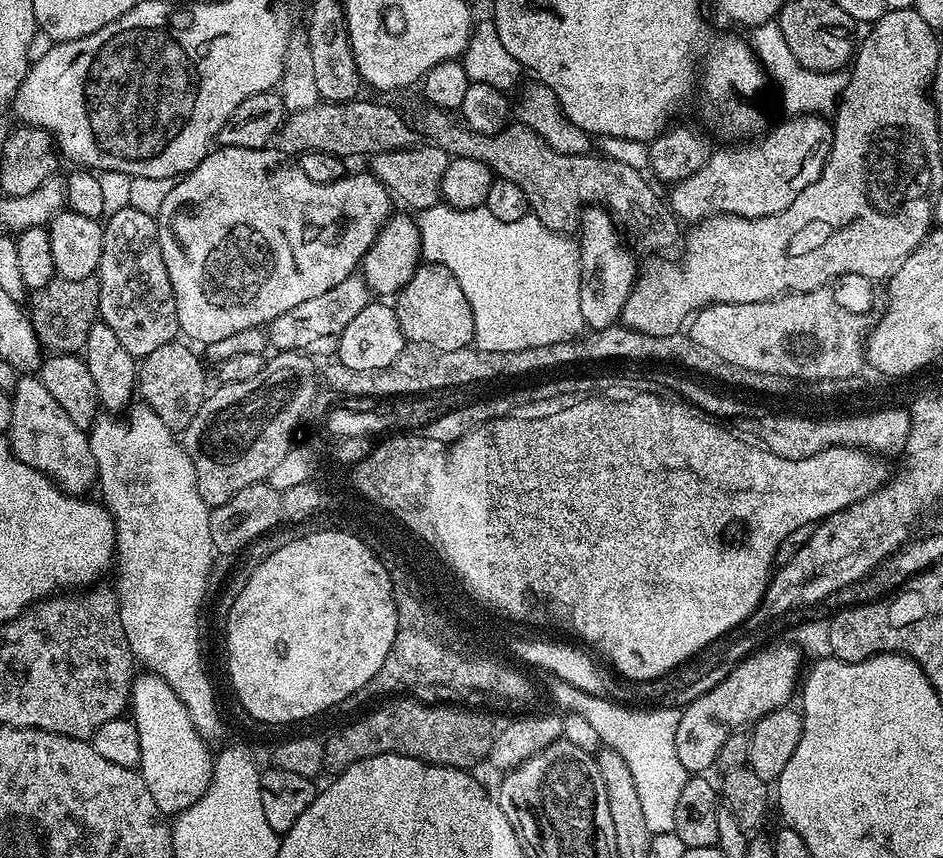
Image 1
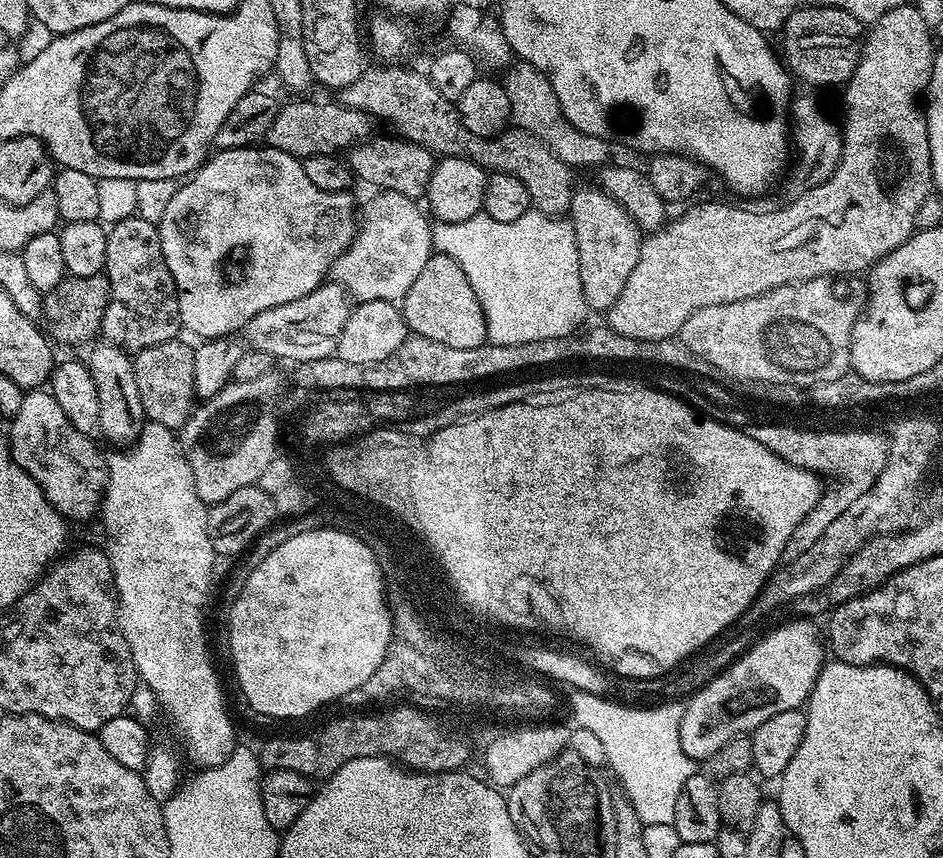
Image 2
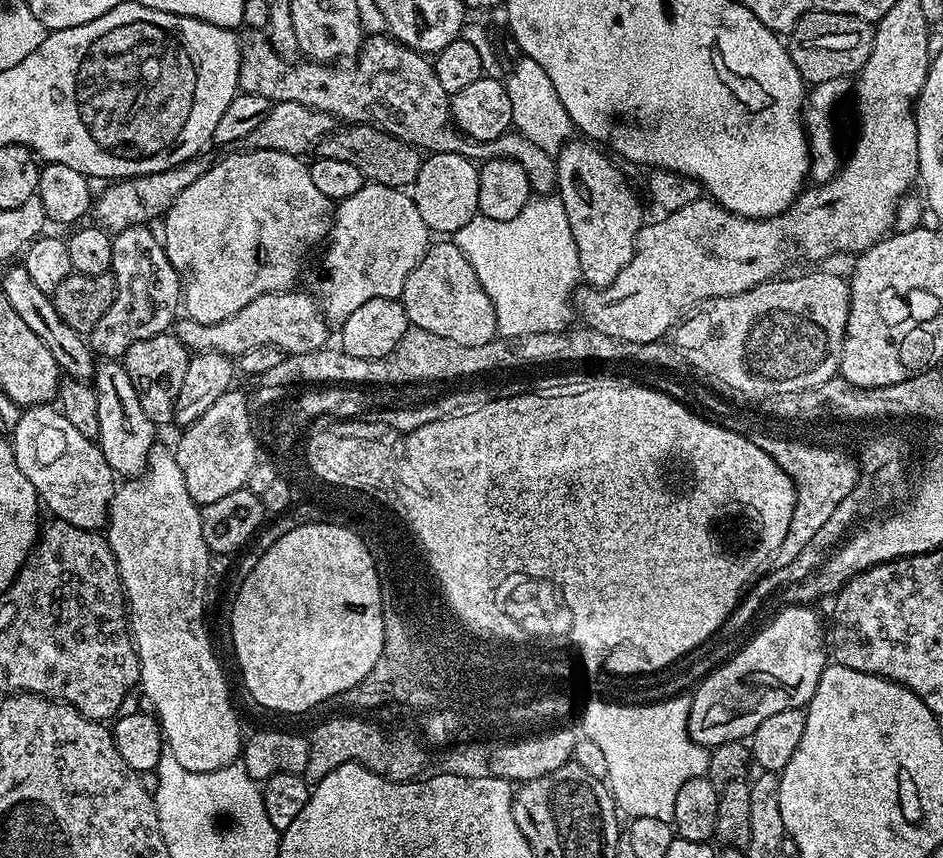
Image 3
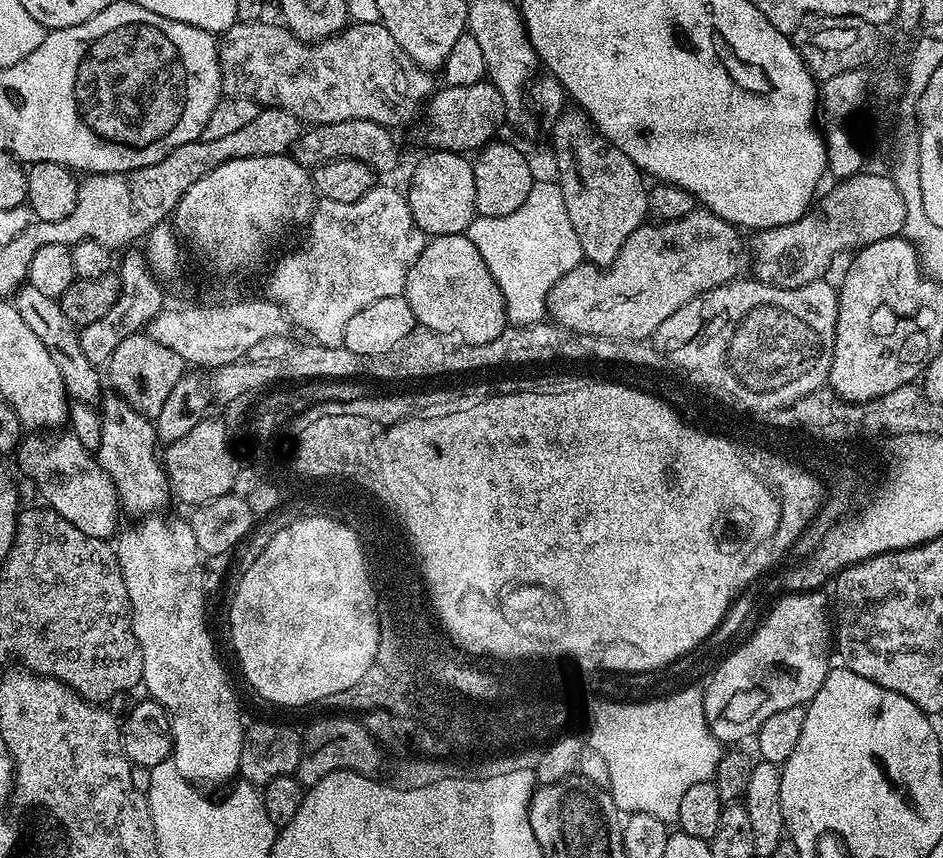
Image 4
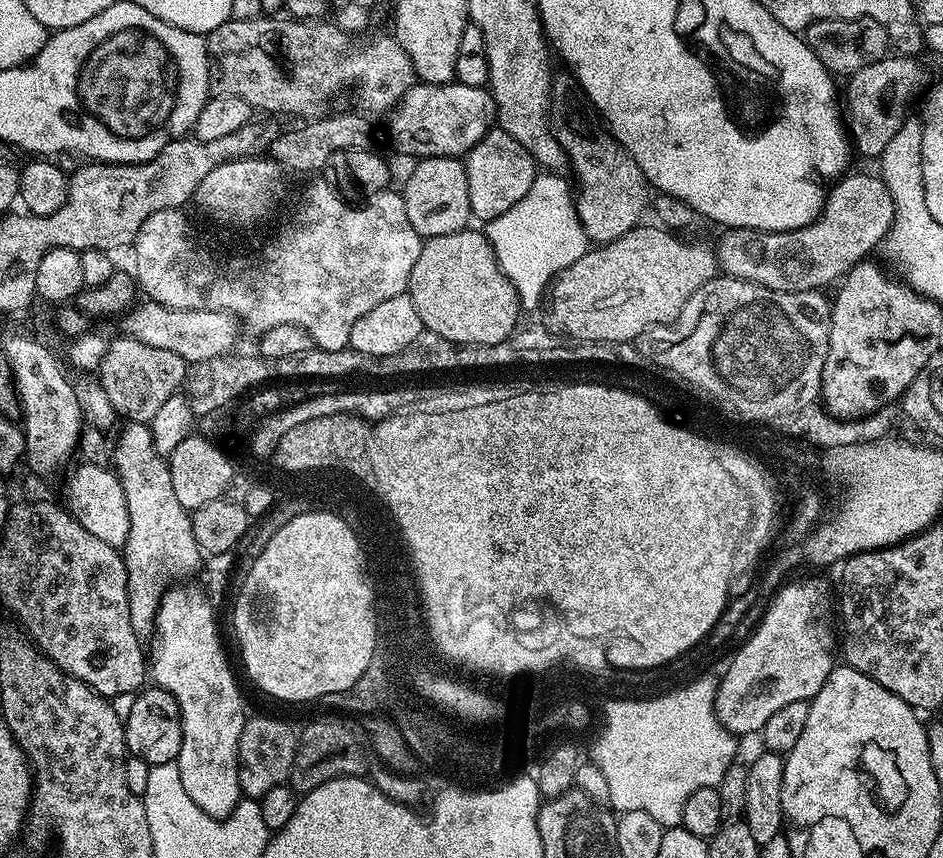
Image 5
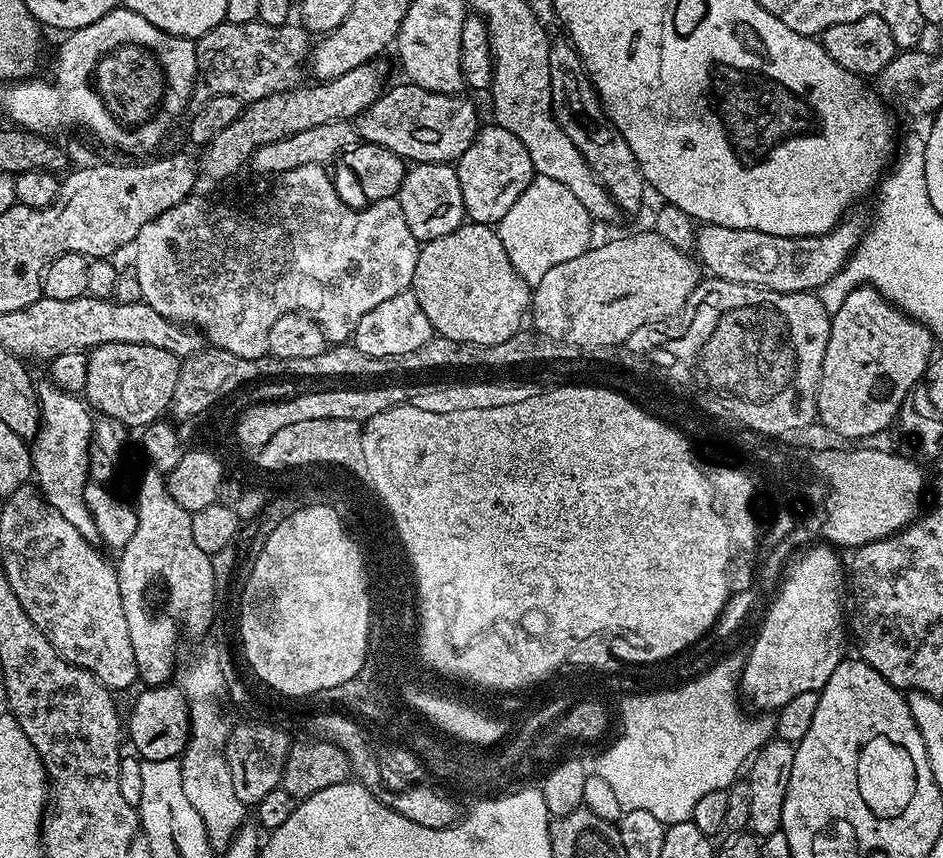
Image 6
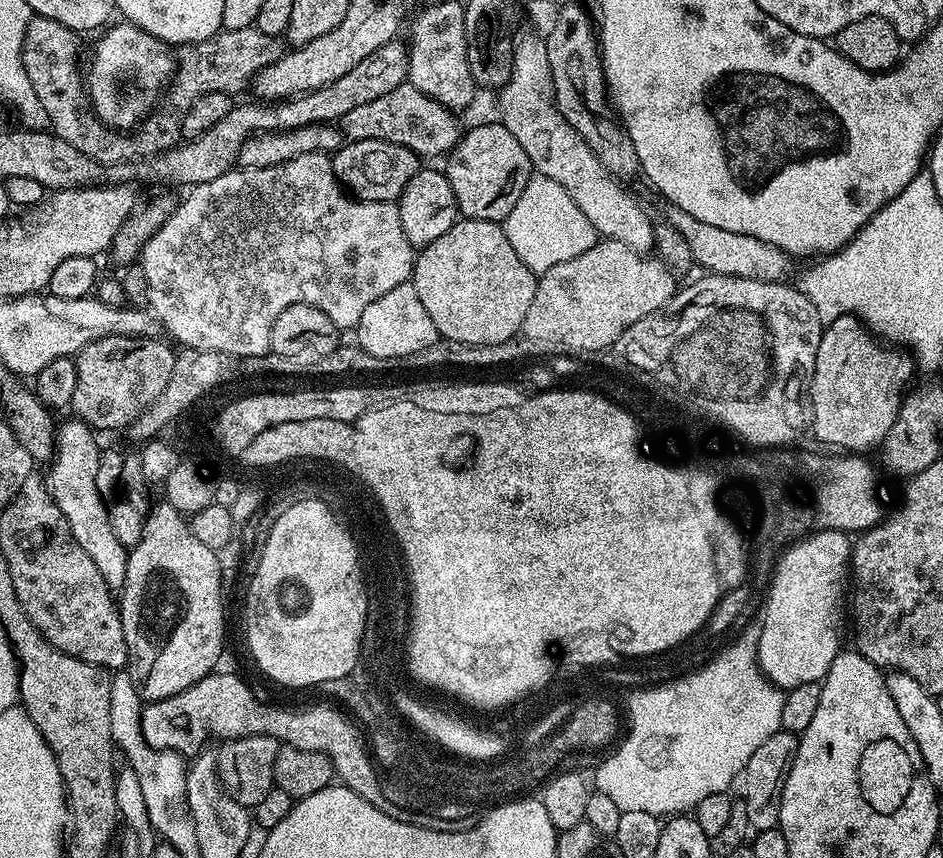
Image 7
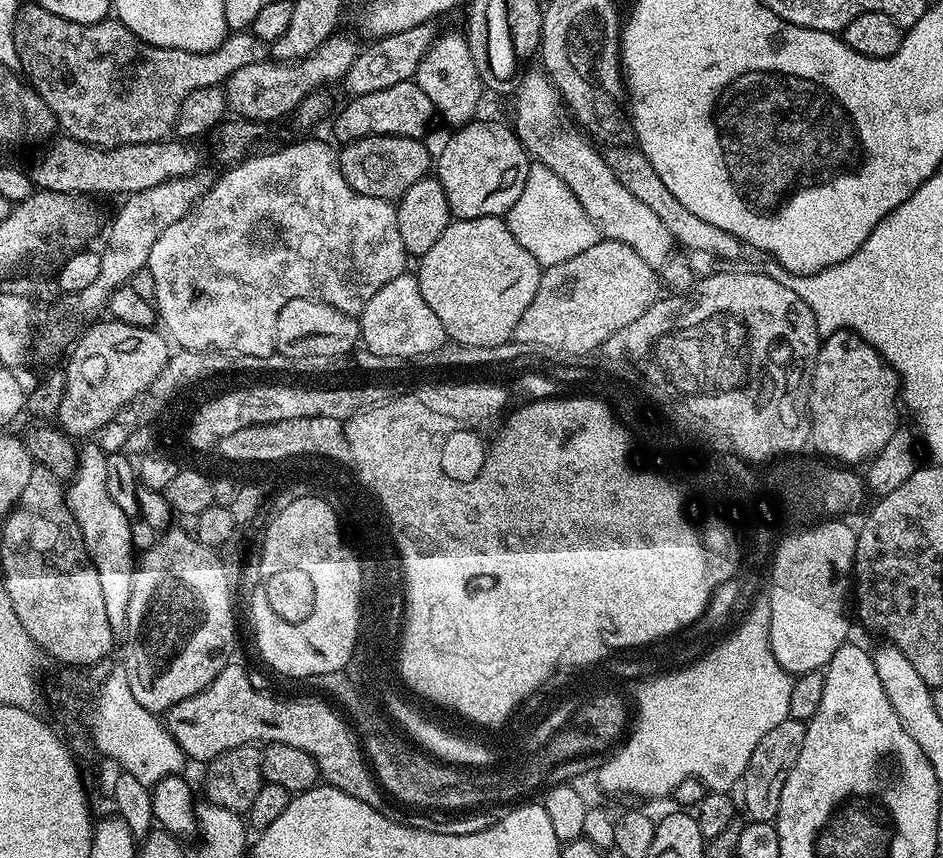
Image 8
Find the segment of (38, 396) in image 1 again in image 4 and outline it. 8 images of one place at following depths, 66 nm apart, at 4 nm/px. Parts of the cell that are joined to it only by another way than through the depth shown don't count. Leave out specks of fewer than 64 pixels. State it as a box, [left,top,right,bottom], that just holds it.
[18,434,122,541]

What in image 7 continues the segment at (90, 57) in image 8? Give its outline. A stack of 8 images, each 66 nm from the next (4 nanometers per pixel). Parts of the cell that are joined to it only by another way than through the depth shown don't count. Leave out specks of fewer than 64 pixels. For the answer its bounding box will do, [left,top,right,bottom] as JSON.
[22,15,282,165]

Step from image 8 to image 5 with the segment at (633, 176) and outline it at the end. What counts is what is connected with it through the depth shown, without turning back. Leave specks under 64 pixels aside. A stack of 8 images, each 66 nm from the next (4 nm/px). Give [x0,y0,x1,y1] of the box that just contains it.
[714,174,893,292]

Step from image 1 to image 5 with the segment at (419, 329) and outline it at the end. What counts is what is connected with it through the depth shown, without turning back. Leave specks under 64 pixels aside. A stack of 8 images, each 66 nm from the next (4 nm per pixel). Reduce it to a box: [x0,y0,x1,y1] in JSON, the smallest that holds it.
[406,226,522,344]

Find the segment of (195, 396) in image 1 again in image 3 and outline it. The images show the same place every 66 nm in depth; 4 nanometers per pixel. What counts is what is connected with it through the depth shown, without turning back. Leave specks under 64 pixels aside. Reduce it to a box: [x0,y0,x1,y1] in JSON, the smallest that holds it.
[122,334,190,426]

